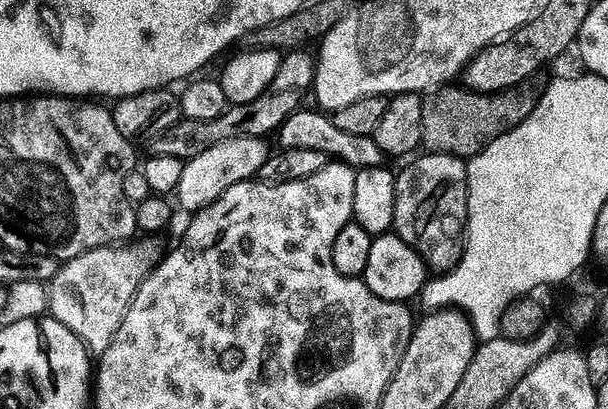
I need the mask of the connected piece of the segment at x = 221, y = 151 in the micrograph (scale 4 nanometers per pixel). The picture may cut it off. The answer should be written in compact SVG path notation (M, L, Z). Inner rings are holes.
M246 138L245 140L225 140L222 144L203 152L191 162L184 165L181 184L175 193L176 201L180 206L189 211L189 214L196 214L205 207L214 204L229 190L239 183L252 181L258 177L265 161L271 155L271 148L262 138Z

